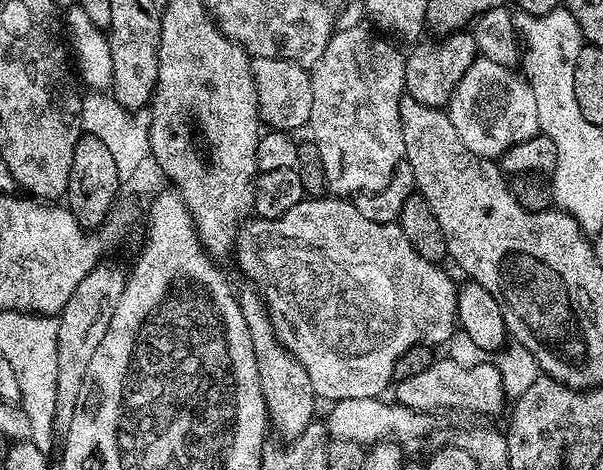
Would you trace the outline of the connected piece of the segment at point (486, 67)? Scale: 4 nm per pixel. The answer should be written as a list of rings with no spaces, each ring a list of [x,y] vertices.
[[[476,57],[469,65],[445,110],[453,121],[453,129],[457,129],[457,137],[461,137],[461,145],[469,153],[495,161],[513,145],[540,134],[537,97],[533,97],[530,83],[518,70],[510,71],[495,59],[483,58]]]

